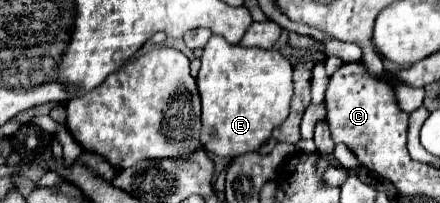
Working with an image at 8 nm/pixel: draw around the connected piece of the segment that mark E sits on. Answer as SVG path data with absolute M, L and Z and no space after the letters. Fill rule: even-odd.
M212 35L204 47L196 83L202 99L200 143L218 157L258 151L274 127L286 121L294 93L292 65L278 49L246 49L230 45L220 35Z

